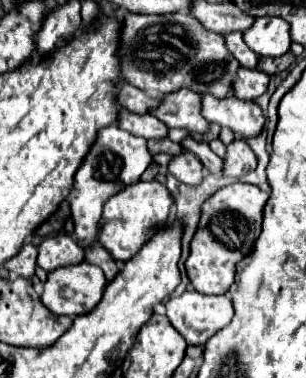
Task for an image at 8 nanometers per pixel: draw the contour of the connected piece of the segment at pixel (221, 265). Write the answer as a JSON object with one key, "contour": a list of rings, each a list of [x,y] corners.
{"contour":[[[235,182],[217,190],[203,204],[199,228],[191,240],[191,254],[185,262],[187,276],[197,292],[225,294],[229,290],[235,276],[235,264],[253,250],[255,240],[261,234],[263,206],[267,200],[269,194],[259,186]]]}

